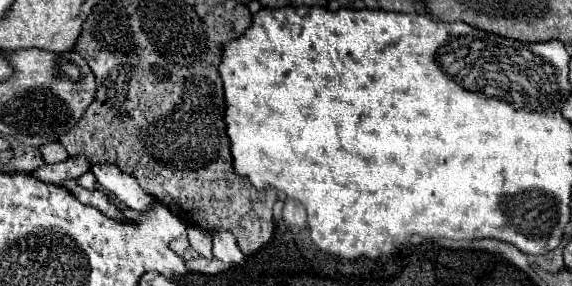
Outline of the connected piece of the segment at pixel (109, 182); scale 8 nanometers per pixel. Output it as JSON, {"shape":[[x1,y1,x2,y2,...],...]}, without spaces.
{"shape":[[93,165,91,171,97,177,97,183,111,191,121,203,125,203,127,207,135,209,135,211,143,211,149,203,157,203,151,195,147,195,139,183,131,177,125,175,119,167,115,165]]}

